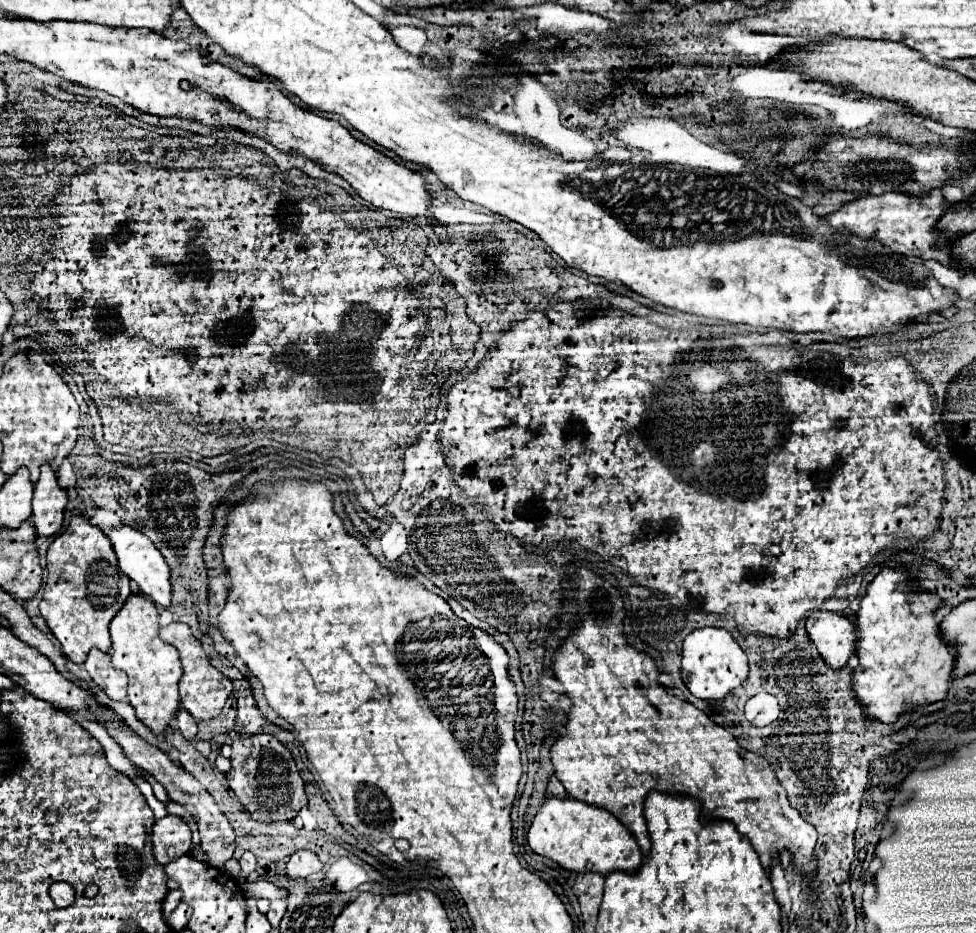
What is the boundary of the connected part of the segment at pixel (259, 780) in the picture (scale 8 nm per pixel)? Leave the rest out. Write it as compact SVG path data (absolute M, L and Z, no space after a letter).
M258 734L252 738L238 738L232 742L232 768L226 780L240 804L260 822L284 822L298 814L306 804L304 782L296 768L290 750L272 734Z

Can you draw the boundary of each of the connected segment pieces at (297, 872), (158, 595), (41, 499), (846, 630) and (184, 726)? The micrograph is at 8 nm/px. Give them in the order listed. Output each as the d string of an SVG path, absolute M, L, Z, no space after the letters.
M296 850L288 864L286 864L286 874L292 878L306 878L318 870L322 870L322 860L316 852L312 850Z
M120 526L120 528L106 528L106 536L112 540L114 552L118 556L118 566L120 570L138 582L140 590L150 596L158 606L170 608L172 606L172 584L170 584L170 566L162 552L156 548L156 544L142 532L130 528L130 526Z
M36 482L32 500L32 522L38 536L52 536L62 528L68 492L58 482Z
M818 610L806 620L806 630L820 656L826 660L826 664L832 664L832 668L846 666L850 656L854 656L856 652L856 622L842 612Z
M180 708L176 712L176 724L186 740L192 740L196 736L196 720L190 716L190 712L186 708Z

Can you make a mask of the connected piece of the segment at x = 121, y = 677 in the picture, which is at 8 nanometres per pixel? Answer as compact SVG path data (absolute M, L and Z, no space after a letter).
M92 648L88 652L86 662L82 664L86 672L92 676L92 680L112 698L112 700L124 700L126 698L126 672L116 670L110 660L110 652L100 652L98 648Z

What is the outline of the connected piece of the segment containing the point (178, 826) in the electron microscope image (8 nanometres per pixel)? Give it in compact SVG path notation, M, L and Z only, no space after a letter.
M164 816L152 828L152 844L154 856L158 864L168 864L182 854L188 854L192 842L192 832L188 824L178 816Z

